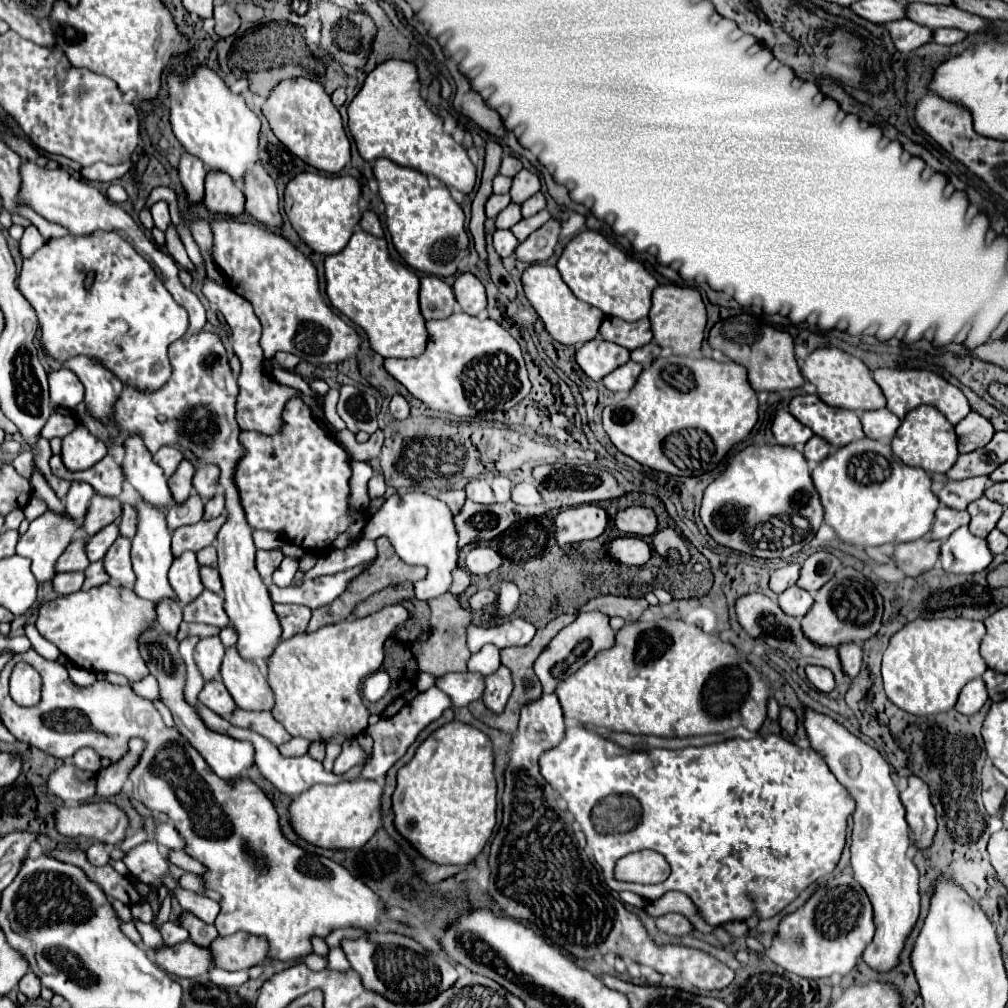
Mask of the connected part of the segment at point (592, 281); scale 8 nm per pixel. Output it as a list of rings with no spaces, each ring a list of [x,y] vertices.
[[[584,230],[574,236],[566,244],[556,268],[576,298],[596,306],[606,316],[616,316],[626,322],[648,316],[650,294],[658,286],[656,278],[648,274],[638,260],[628,258],[624,252],[612,246],[600,232]]]

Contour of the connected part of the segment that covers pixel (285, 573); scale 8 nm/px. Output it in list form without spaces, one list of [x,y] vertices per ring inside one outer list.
[[[284,558],[282,564],[278,566],[278,570],[274,572],[272,582],[274,582],[276,586],[290,586],[292,580],[294,580],[296,570],[298,570],[298,560],[294,560],[294,558]]]

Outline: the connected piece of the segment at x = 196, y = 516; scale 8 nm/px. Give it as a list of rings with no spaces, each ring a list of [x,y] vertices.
[[[192,492],[186,502],[174,504],[168,510],[166,522],[168,522],[170,530],[176,530],[176,528],[186,526],[186,524],[196,524],[198,520],[202,520],[202,514],[204,514],[204,502],[202,502],[200,494]]]

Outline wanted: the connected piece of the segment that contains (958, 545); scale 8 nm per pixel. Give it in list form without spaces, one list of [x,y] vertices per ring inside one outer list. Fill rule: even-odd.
[[[968,526],[952,532],[940,548],[942,568],[950,574],[976,574],[990,566],[992,552],[984,538],[970,534]]]

